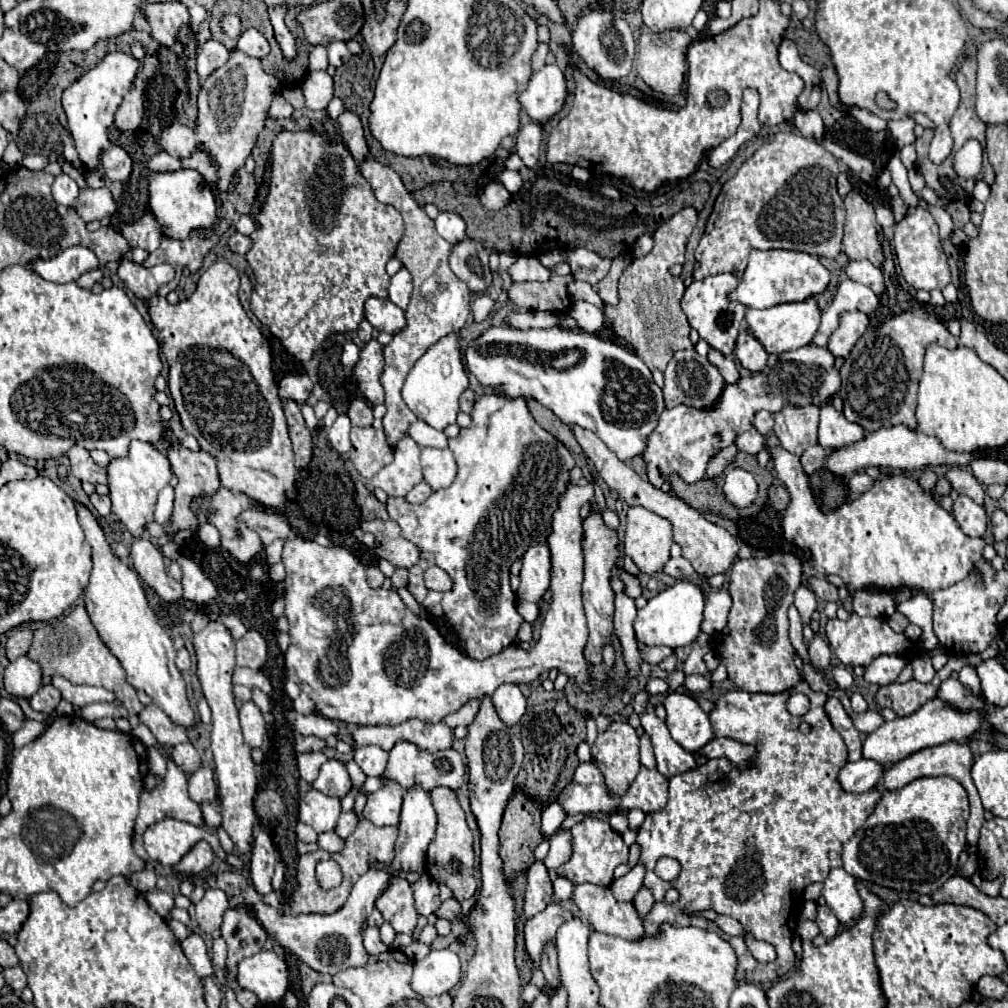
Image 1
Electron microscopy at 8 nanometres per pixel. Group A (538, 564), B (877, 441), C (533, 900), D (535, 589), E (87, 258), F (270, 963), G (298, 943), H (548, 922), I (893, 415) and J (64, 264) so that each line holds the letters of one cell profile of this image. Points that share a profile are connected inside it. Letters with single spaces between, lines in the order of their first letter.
A D
B
C
E J
F
G
H
I

